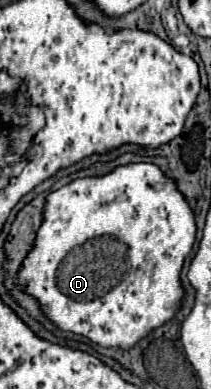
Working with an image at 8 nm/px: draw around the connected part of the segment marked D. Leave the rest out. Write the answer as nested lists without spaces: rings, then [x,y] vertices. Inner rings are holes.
[[[155,163],[121,165],[101,177],[79,177],[45,197],[43,221],[37,229],[31,251],[21,263],[17,285],[23,287],[25,293],[39,303],[43,315],[55,323],[59,331],[83,335],[101,347],[131,349],[149,331],[165,325],[179,311],[185,297],[185,289],[181,285],[181,269],[185,257],[193,249],[195,235],[195,213],[189,207],[185,195],[177,189],[175,179],[159,171]],[[105,233],[119,241],[121,253],[125,253],[123,261],[119,261],[117,269],[109,271],[107,277],[101,275],[103,269],[97,261],[97,243],[105,245],[105,241],[99,239]],[[83,247],[87,249],[81,257],[77,251]]]

